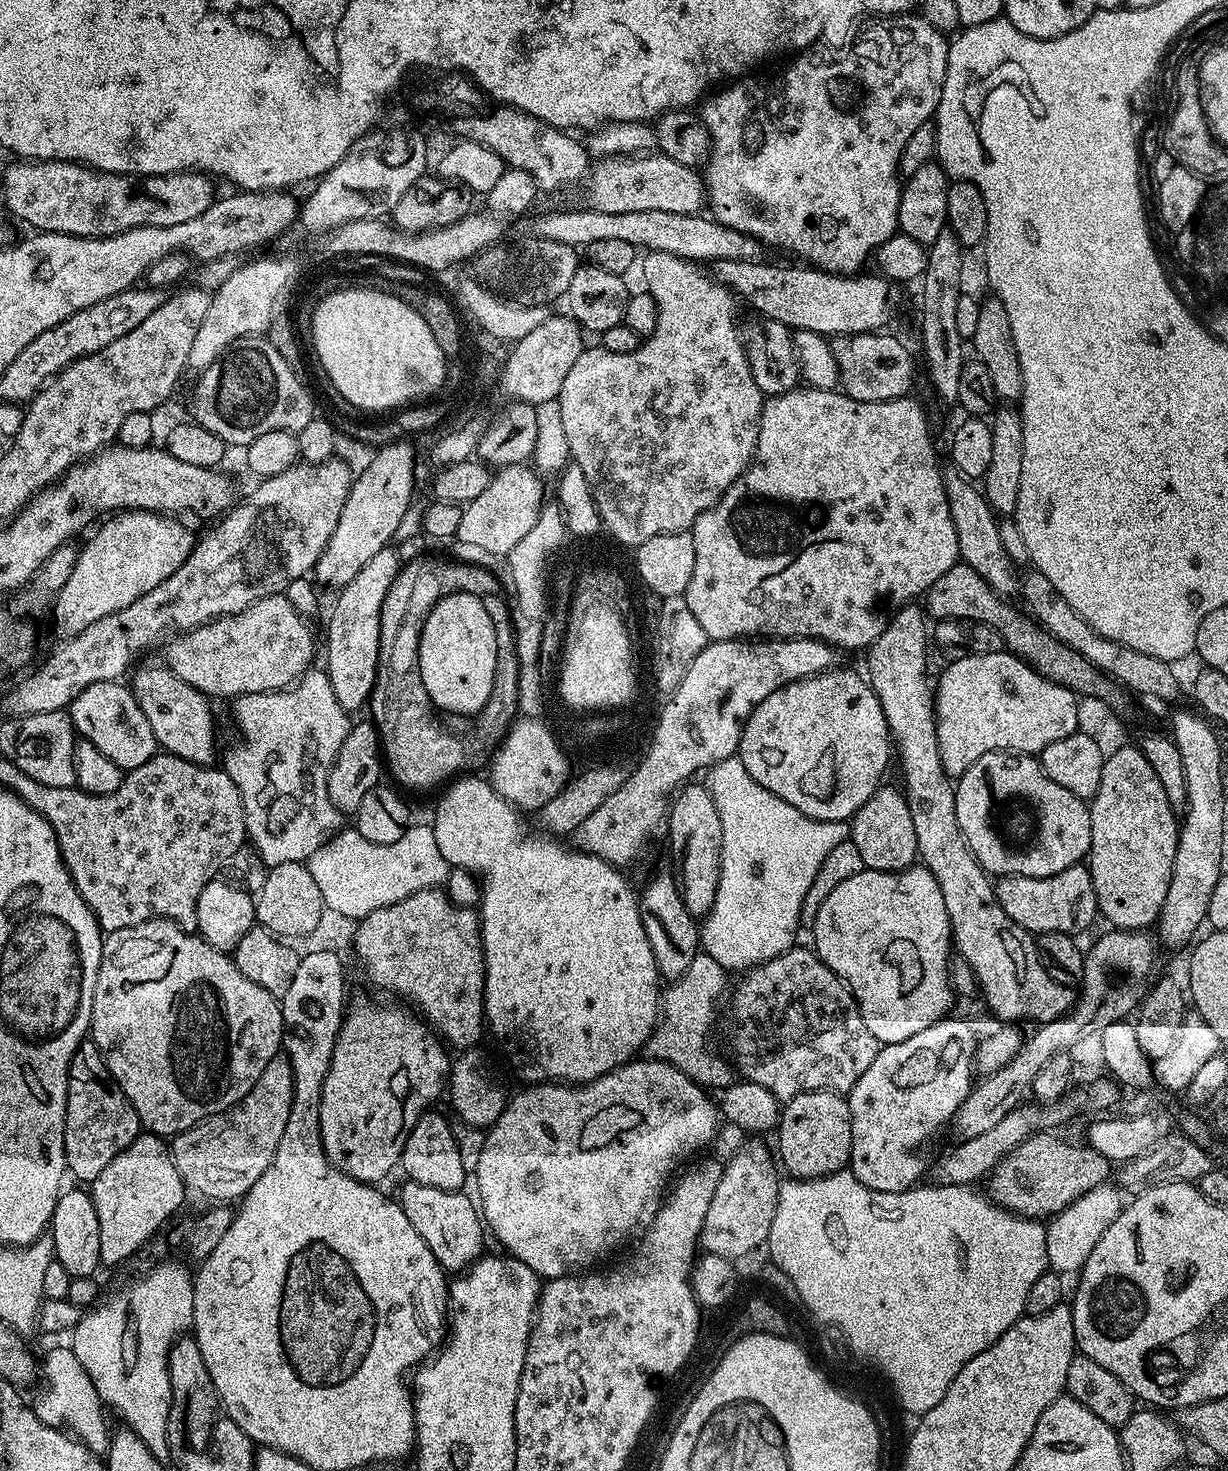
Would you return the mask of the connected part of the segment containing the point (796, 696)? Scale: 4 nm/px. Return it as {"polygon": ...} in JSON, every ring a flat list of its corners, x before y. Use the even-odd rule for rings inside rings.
{"polygon":[[836,666,827,672,817,672,814,676,807,676,801,680,790,682,786,686,774,690,774,694,762,698,762,702,758,702,758,706,752,709,750,718,744,724,744,729,740,735,738,759,742,762,742,766,746,766,750,778,754,778,754,782,766,786,766,790,778,794,778,798,782,798,786,802,790,802,790,806,802,810,802,814,806,814,815,820,851,821,857,810,875,794,877,788,881,787,883,780,880,779,883,778,884,771,888,768,888,752,890,756,890,737,886,714,882,714,882,706,878,702,871,684,861,673,859,676,858,673,851,672,848,668]]}

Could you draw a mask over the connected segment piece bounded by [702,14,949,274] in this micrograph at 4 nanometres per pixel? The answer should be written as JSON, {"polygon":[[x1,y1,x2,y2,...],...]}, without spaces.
{"polygon":[[908,14,908,22,904,22,900,26,898,70,888,72,888,70,878,70,876,68,874,74,868,74,870,92,858,92,857,96,846,97,844,104,848,108,844,108,838,92,822,92,822,88,816,82,816,74,814,74,812,66,806,62,803,54,794,58,795,60,785,68,781,76,768,76,765,80,740,78,724,86,729,86,729,88,721,87,716,90,721,90,721,92,713,91,703,101,703,104,705,104,704,114,702,113,702,121,705,127,708,128,711,140,711,152,708,153,706,163,702,168,702,179,706,189,706,204,709,209,712,207,712,212,710,212,711,219,721,223,722,226,740,231,744,235,752,236,753,239,768,248,770,246,772,248,781,248,784,252,793,252,794,255,801,256,804,259,801,261,819,268,821,272,835,272,837,274,859,273,863,269,860,267,867,260,869,263,873,259,876,249,895,235,900,227,898,206,900,205,900,189,902,187,902,177,900,175,902,150,906,146,906,141,910,139,910,134,914,134,914,130,918,130,918,126,929,123,935,117,936,107,942,98,942,86,946,82,946,66,948,65,949,41,944,40,944,38,946,38,945,33,935,29,922,15]]}

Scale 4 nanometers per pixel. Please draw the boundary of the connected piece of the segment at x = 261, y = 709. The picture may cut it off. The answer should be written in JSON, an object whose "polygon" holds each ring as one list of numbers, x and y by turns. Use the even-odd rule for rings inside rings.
{"polygon":[[309,670,295,684,279,692,259,692,235,697,232,712,244,739,241,748,232,748,224,756,222,767,234,778,244,807,247,839,256,847,255,855,265,865,307,862,327,840,341,831,341,813,328,797,328,775,334,758,350,727,349,713,339,704,324,670]]}

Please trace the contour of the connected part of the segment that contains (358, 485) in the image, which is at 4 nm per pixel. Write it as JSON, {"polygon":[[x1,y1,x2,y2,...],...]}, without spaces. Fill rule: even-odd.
{"polygon":[[399,442,377,447,372,452,372,461,353,479,338,526,334,526,334,534,330,534,330,542,326,542,326,550,322,550,316,563,314,580,317,585,329,584,333,590,340,590,374,554,393,543,402,514,414,504,416,452,408,444]]}

